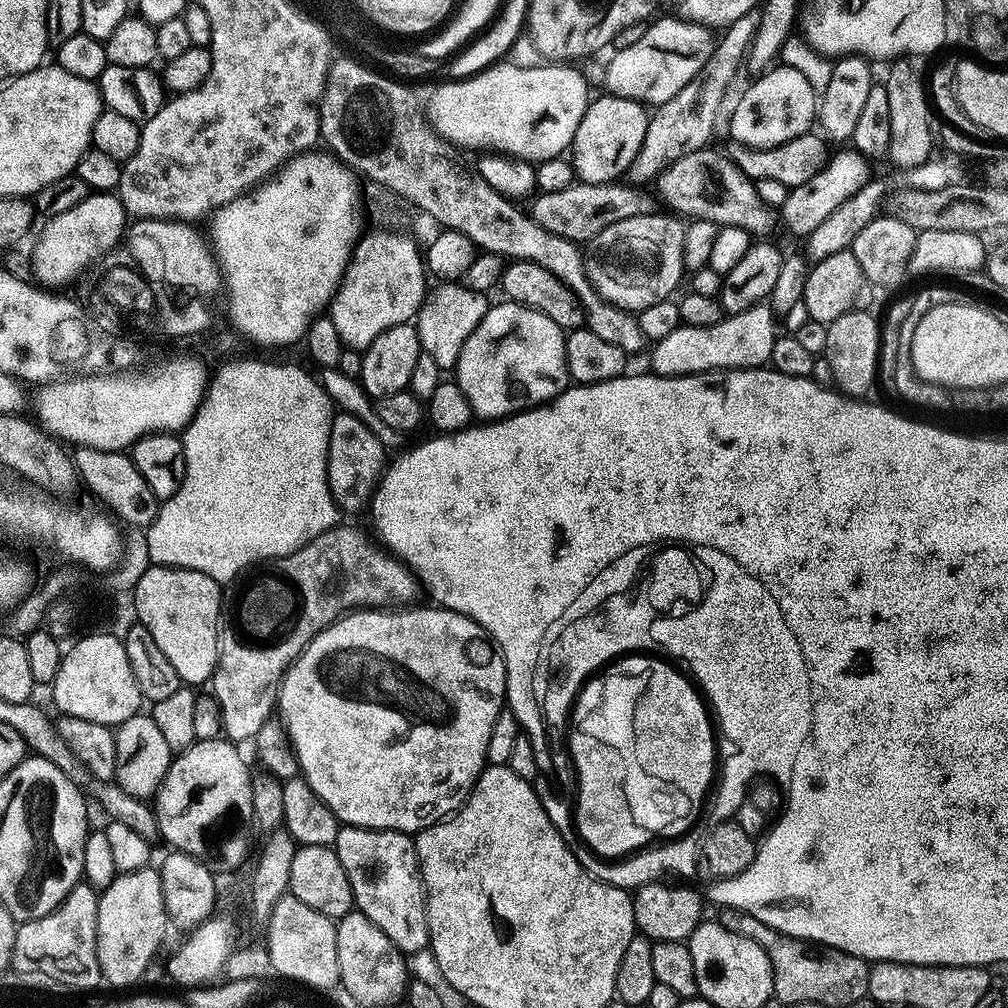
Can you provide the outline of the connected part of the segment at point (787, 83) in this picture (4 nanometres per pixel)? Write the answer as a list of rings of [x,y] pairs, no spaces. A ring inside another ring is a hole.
[[[783,66],[767,69],[744,93],[728,120],[728,132],[745,148],[774,148],[799,136],[809,135],[818,116],[818,93],[798,70]]]

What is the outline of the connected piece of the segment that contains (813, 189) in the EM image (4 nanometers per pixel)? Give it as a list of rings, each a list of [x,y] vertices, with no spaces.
[[[851,146],[845,148],[845,152],[833,151],[824,169],[813,180],[797,188],[788,189],[784,204],[778,208],[778,216],[779,219],[780,216],[784,219],[785,226],[794,235],[806,238],[814,230],[818,230],[818,226],[822,226],[822,222],[826,222],[826,218],[830,218],[830,214],[834,214],[834,210],[838,210],[842,202],[846,202],[846,198],[854,198],[854,194],[858,194],[858,190],[868,184],[869,158]]]

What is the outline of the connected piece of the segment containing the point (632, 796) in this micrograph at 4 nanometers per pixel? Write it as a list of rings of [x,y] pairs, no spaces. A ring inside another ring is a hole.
[[[652,654],[625,655],[623,658],[609,663],[606,670],[593,675],[580,689],[579,696],[576,697],[570,719],[572,760],[576,763],[576,776],[580,779],[580,793],[577,791],[574,796],[574,828],[579,839],[583,840],[601,858],[623,858],[661,838],[685,835],[691,829],[688,827],[692,823],[697,823],[697,805],[701,802],[701,793],[705,793],[709,779],[718,771],[718,740],[715,735],[712,737],[714,724],[710,719],[705,697],[698,691],[697,685],[679,667],[671,668],[667,663],[669,663],[667,659],[657,658]]]

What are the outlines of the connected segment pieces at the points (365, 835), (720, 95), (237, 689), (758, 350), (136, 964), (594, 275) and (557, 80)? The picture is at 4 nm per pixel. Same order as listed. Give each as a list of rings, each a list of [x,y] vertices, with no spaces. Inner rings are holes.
[[[351,826],[341,827],[335,845],[338,858],[348,875],[348,881],[352,887],[352,899],[355,907],[394,946],[398,946],[401,952],[411,954],[411,952],[420,952],[429,947],[428,943],[428,905],[424,898],[424,882],[420,878],[420,863],[416,860],[416,841],[407,832],[395,832],[385,828],[354,828]]]
[[[754,11],[747,12],[738,18],[737,22],[728,25],[721,35],[723,36],[721,40],[719,37],[717,44],[713,47],[712,54],[703,70],[674,98],[659,105],[651,113],[642,146],[626,173],[627,181],[631,185],[637,186],[636,184],[657,181],[678,158],[705,147],[711,141],[709,138],[724,104],[726,92],[736,76],[740,62],[742,66],[751,47],[759,21],[759,11]]]
[[[331,528],[283,559],[287,563],[288,572],[295,580],[300,580],[300,585],[308,595],[308,608],[304,608],[304,620],[300,620],[300,628],[296,628],[296,632],[292,632],[292,636],[287,639],[268,647],[244,648],[245,641],[232,630],[228,630],[228,633],[225,631],[220,640],[220,653],[216,672],[210,681],[210,692],[220,704],[223,735],[233,742],[251,741],[258,730],[262,730],[277,707],[278,689],[284,673],[323,628],[328,628],[340,619],[340,599],[352,599],[356,603],[353,605],[364,606],[371,598],[372,591],[380,592],[391,584],[396,588],[404,588],[408,584],[404,577],[405,565],[383,547],[375,548],[368,541],[367,534],[356,528]]]
[[[767,303],[756,304],[745,312],[733,312],[707,328],[681,326],[666,338],[655,341],[652,348],[651,371],[658,376],[699,376],[701,372],[719,372],[733,368],[759,368],[772,359],[774,342],[778,335],[776,320]]]
[[[149,866],[117,875],[115,882],[98,896],[96,949],[103,983],[113,984],[116,988],[128,988],[138,983],[151,966],[168,928],[170,921],[159,871]]]
[[[635,214],[625,221],[606,226],[587,245],[583,257],[584,272],[593,290],[605,303],[623,312],[638,314],[646,310],[646,306],[654,306],[654,302],[669,299],[673,295],[672,291],[679,286],[680,279],[683,276],[685,279],[685,225],[675,215],[668,215]]]
[[[497,62],[491,68],[485,68],[484,71],[476,73],[475,76],[467,76],[464,79],[453,79],[456,85],[456,145],[457,149],[477,148],[480,154],[499,154],[504,158],[513,160],[525,160],[527,162],[543,162],[546,160],[555,160],[563,157],[565,153],[572,147],[572,139],[578,130],[578,122],[582,122],[582,118],[586,114],[590,103],[590,95],[588,96],[588,80],[579,72],[579,67],[569,66],[564,62],[552,62],[548,68],[523,68],[520,64],[504,64],[505,62]]]

